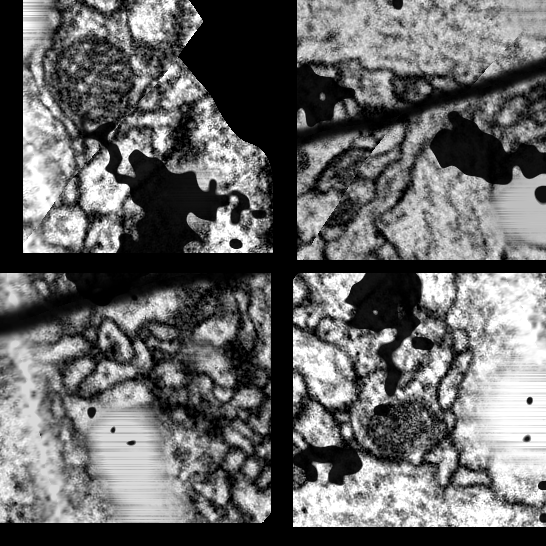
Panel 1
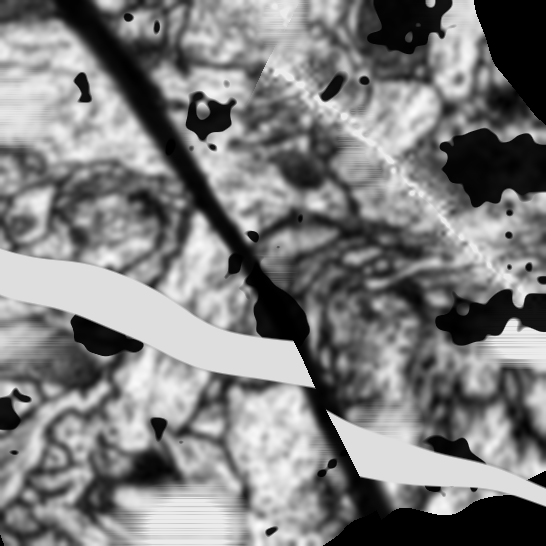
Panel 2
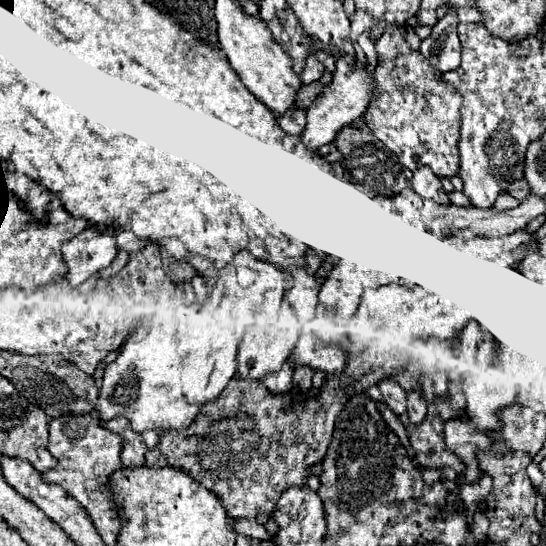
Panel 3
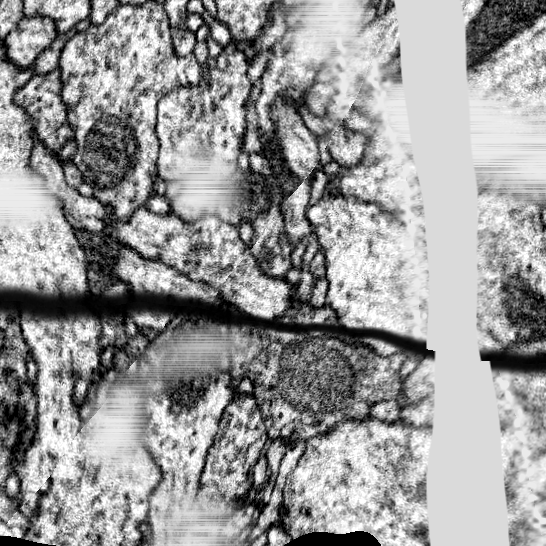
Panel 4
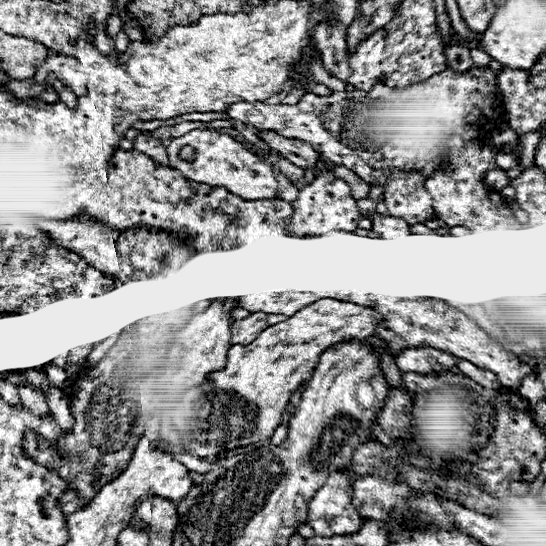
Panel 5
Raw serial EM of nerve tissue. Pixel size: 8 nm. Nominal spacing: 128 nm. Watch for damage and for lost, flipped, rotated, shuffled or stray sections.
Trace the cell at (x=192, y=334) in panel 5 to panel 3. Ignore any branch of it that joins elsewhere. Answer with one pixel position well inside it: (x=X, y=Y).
(x=436, y=305)

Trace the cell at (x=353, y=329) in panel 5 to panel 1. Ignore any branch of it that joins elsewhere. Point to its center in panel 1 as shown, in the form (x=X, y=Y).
(x=448, y=235)

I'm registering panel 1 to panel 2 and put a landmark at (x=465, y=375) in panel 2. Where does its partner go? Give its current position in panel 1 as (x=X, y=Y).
(x=204, y=445)

